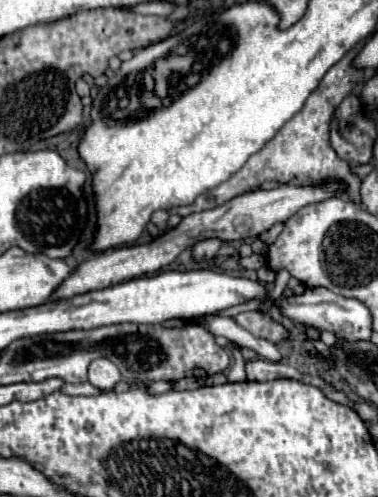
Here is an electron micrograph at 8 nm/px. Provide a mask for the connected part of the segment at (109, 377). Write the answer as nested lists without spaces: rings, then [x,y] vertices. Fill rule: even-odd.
[[[100,357],[98,361],[92,361],[90,363],[90,369],[88,369],[88,381],[94,385],[94,387],[100,387],[100,389],[112,389],[118,381],[120,381],[120,371],[118,367],[112,363],[112,361],[106,361],[106,357]]]

